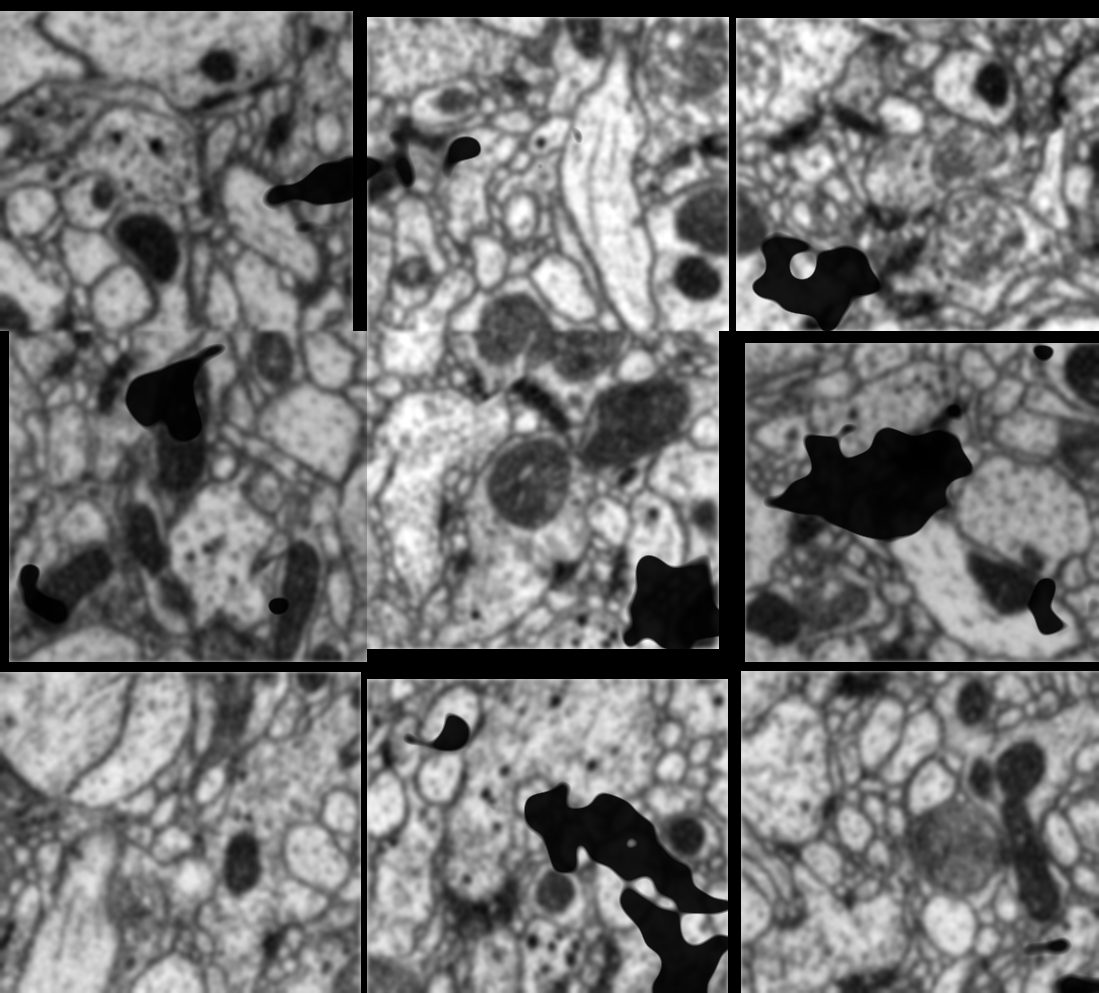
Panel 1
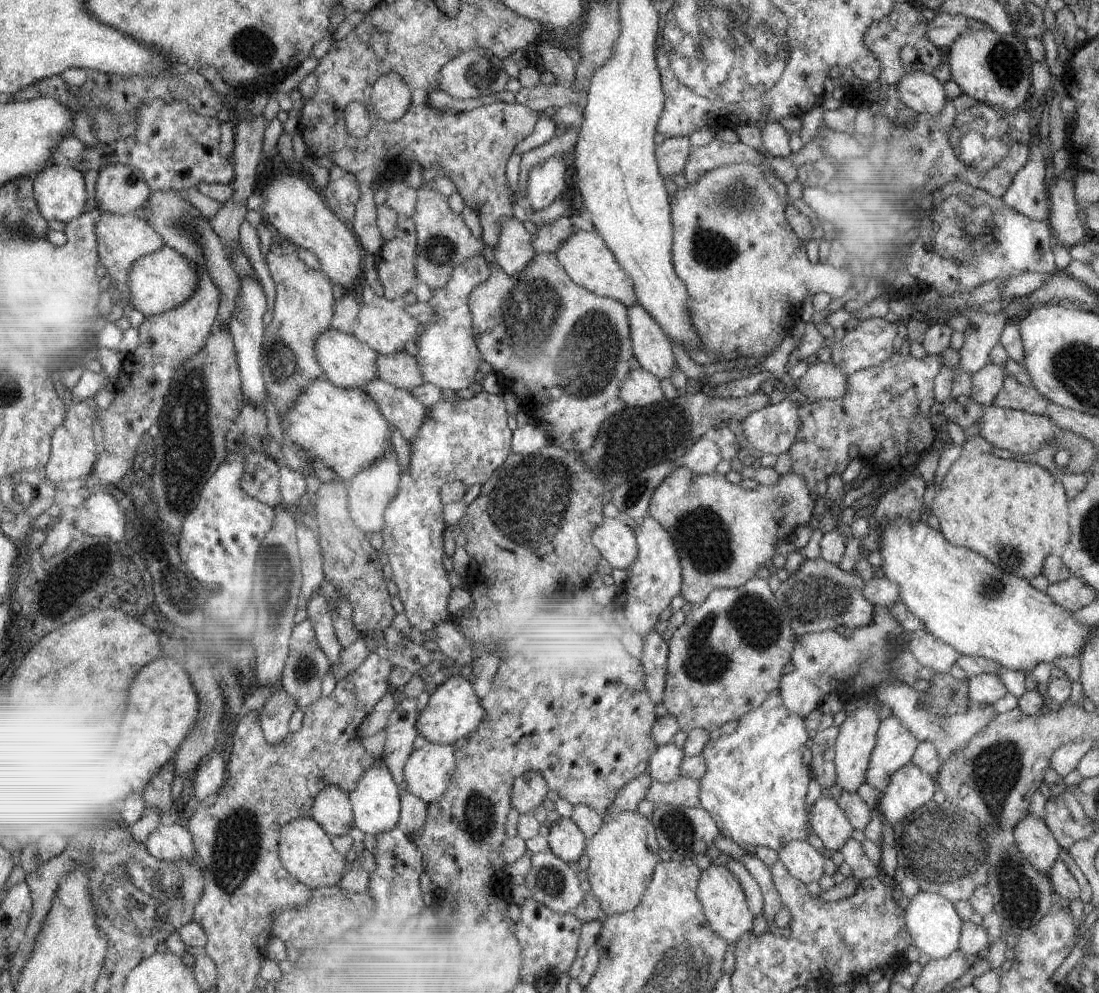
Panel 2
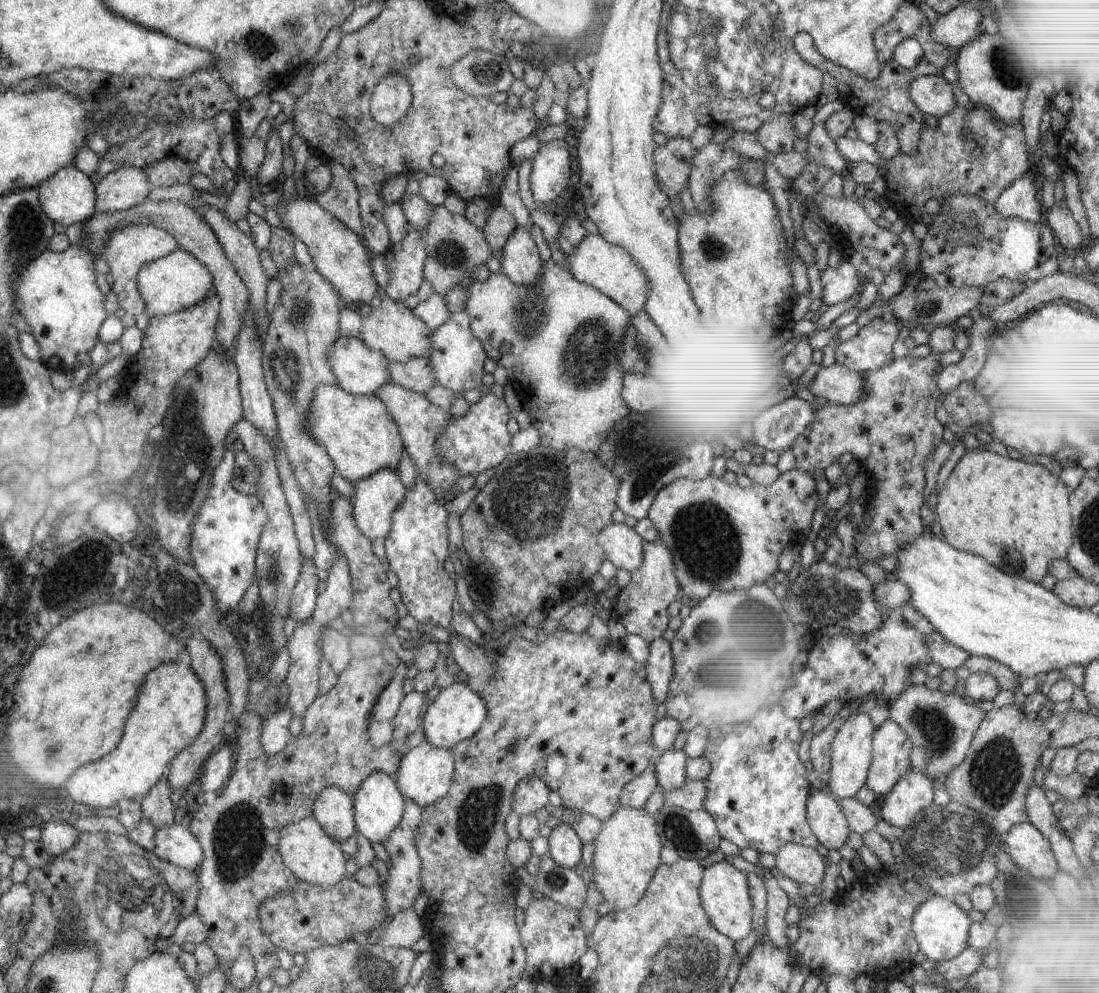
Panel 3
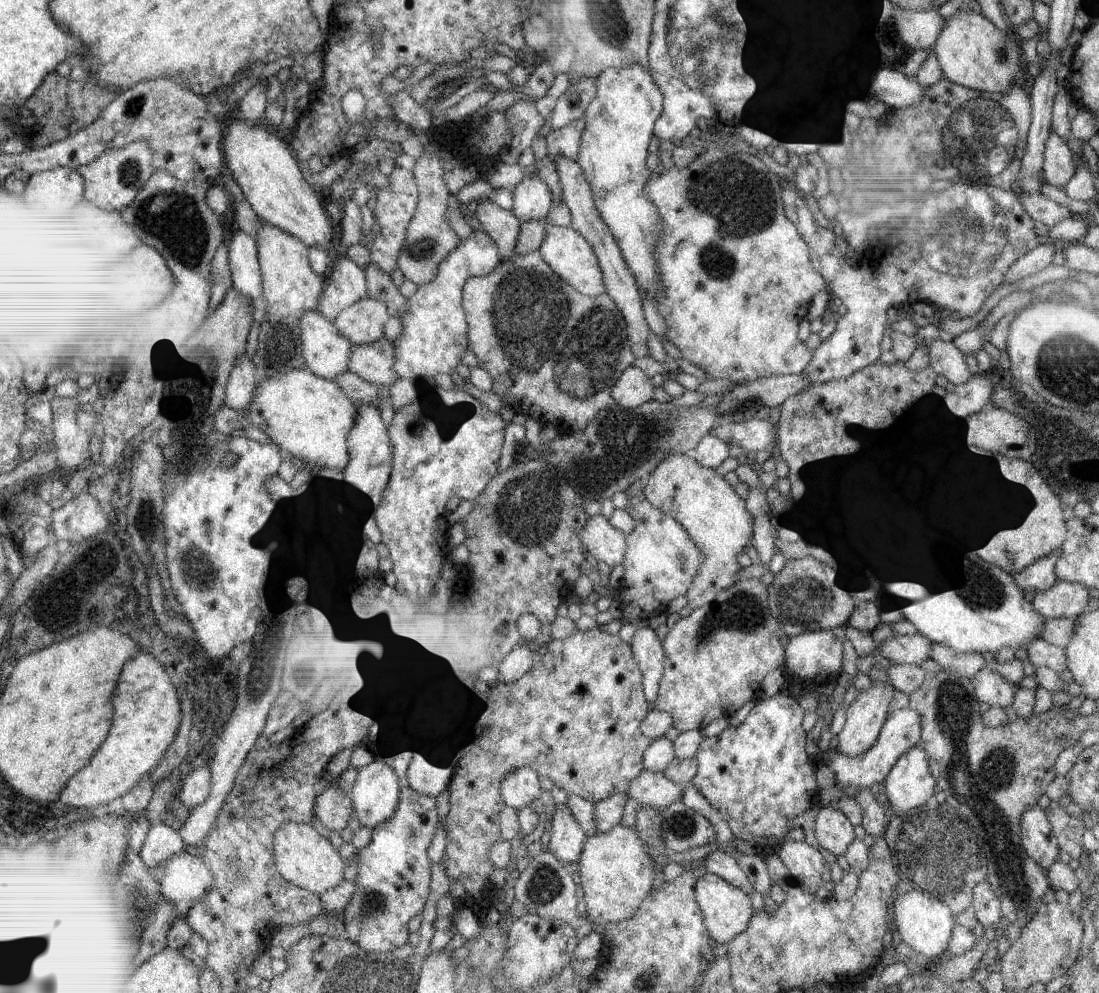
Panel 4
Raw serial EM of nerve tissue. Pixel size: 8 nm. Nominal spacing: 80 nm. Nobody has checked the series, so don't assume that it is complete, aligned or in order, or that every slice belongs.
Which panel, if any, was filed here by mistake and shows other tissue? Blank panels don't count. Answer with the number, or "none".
none

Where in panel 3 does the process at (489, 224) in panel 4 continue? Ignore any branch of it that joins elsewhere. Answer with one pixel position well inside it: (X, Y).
(521, 262)

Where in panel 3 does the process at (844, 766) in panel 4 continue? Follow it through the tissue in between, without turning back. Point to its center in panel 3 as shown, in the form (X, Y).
(891, 753)

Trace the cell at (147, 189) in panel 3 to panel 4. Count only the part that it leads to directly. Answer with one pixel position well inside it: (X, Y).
(114, 180)

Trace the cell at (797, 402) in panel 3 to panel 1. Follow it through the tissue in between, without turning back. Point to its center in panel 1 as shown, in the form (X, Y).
(791, 436)

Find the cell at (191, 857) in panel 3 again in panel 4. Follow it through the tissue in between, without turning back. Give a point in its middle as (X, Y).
(162, 842)

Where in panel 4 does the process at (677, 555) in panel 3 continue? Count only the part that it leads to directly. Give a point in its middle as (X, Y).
(700, 499)

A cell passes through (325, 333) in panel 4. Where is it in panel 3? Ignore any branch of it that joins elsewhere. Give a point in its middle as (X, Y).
(361, 371)

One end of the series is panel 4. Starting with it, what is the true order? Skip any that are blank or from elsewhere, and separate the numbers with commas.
4, 1, 2, 3

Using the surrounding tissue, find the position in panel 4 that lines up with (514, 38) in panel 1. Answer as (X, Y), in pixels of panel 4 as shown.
(532, 13)

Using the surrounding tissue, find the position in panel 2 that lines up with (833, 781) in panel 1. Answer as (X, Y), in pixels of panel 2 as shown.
(812, 780)

